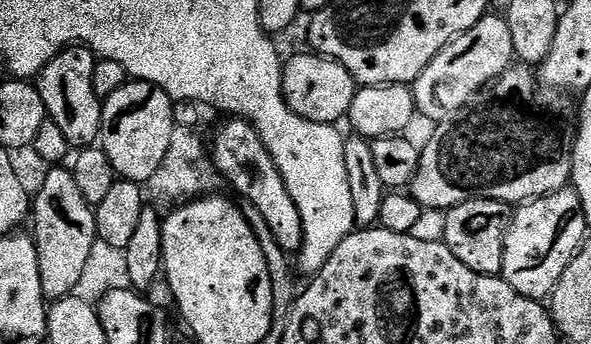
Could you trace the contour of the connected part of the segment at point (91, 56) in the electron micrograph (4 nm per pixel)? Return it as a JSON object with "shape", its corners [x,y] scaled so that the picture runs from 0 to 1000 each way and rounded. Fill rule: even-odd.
{"shape":[[[115,134],[63,224],[63,253],[83,346],[96,355],[96,369],[108,384],[110,401],[127,436],[156,427],[169,404],[174,378],[174,294],[164,285],[164,273],[157,273],[157,192],[162,172],[161,154],[146,134]]]}

